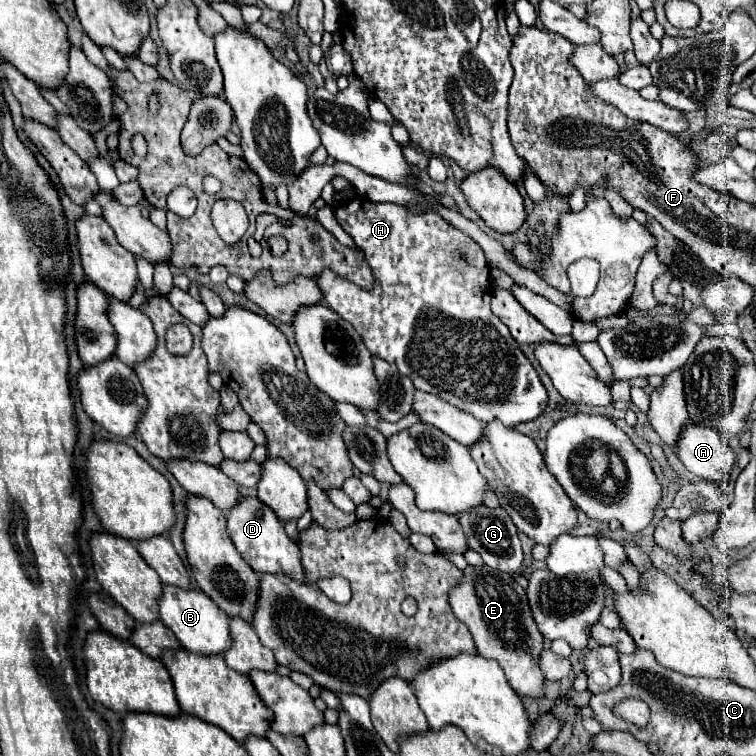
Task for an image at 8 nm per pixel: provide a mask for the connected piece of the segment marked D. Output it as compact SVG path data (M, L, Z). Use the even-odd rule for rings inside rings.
M241 498L241 502L229 512L227 530L245 562L257 574L285 574L297 582L305 580L305 568L301 566L301 554L297 544L285 534L283 524L261 504L257 498Z

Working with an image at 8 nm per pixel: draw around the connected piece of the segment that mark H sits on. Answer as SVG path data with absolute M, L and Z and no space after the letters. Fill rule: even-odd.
M355 196L351 200L345 200L345 204L337 206L335 208L335 218L337 222L343 226L343 230L347 234L353 236L355 244L361 248L361 252L365 254L365 260L367 264L371 266L371 272L373 272L373 278L375 278L375 284L371 290L363 290L359 286L355 286L353 282L345 280L345 278L339 278L337 274L333 272L323 272L319 278L317 278L317 284L321 286L323 290L323 298L325 302L329 304L331 310L335 310L343 320L351 322L359 332L361 332L361 338L365 340L365 346L375 354L375 356L381 356L383 360L387 362L395 362L399 372L403 376L409 376L411 382L415 384L417 390L423 390L423 392L429 392L429 394L435 394L443 400L447 400L449 404L455 404L457 408L473 414L477 420L483 420L483 422L491 422L491 420L499 420L503 422L505 426L517 426L521 422L529 422L529 420L535 420L537 416L543 414L545 406L547 406L547 390L543 386L543 382L539 380L539 374L535 372L535 368L531 366L531 362L527 360L527 356L521 352L519 344L515 342L515 338L509 334L507 326L491 312L489 308L489 302L491 302L491 278L489 278L489 264L483 256L483 250L477 242L473 242L467 234L463 234L461 230L453 228L451 224L447 224L441 216L437 216L435 212L423 212L423 214L411 214L407 212L405 206L397 206L397 204L371 204L371 200L365 200L361 196Z

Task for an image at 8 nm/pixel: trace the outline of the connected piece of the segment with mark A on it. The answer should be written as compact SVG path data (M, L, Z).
M689 424L689 428L685 428L685 432L681 434L681 444L677 444L677 456L691 474L711 482L727 482L735 464L735 454L721 440L721 434L713 432L713 428L697 428L695 424Z

